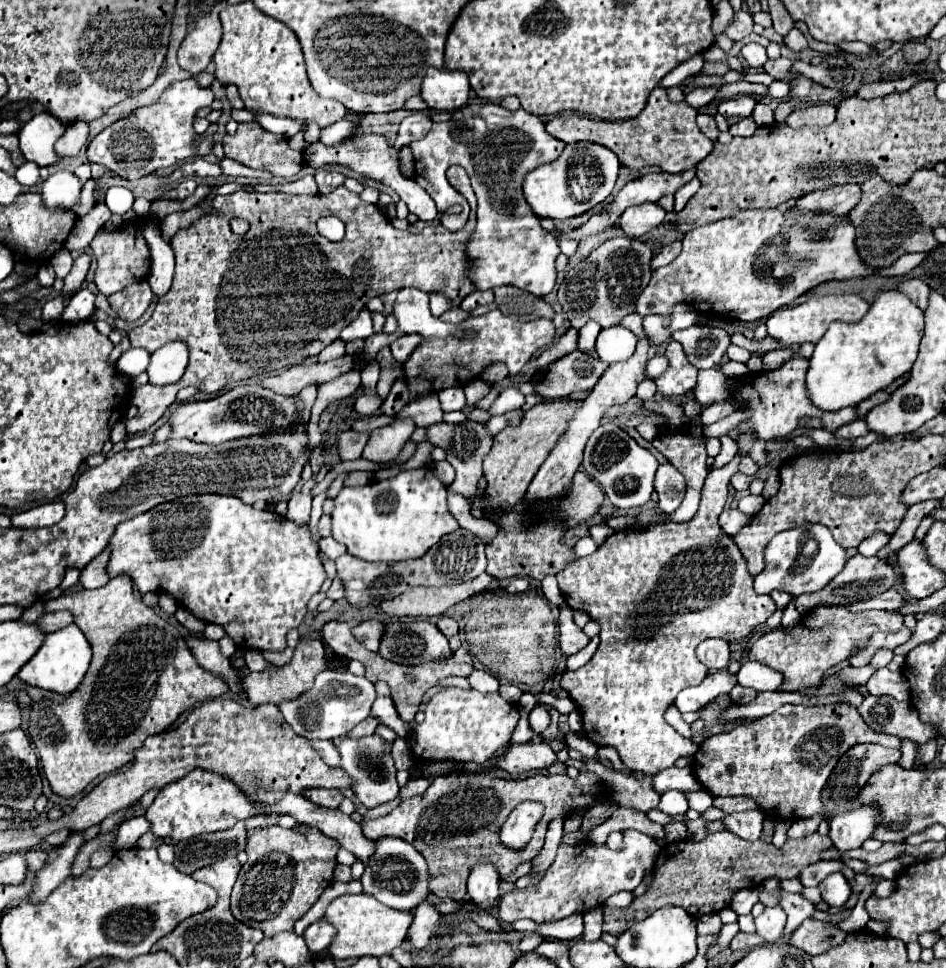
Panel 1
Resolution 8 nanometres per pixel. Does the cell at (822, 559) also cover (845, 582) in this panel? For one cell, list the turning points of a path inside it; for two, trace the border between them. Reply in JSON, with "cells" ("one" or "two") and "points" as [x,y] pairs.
{"cells":"two","points":[[796,598],[803,594],[820,591],[820,589],[826,587],[828,583],[832,582],[834,577],[837,577],[844,570],[847,559]]}

